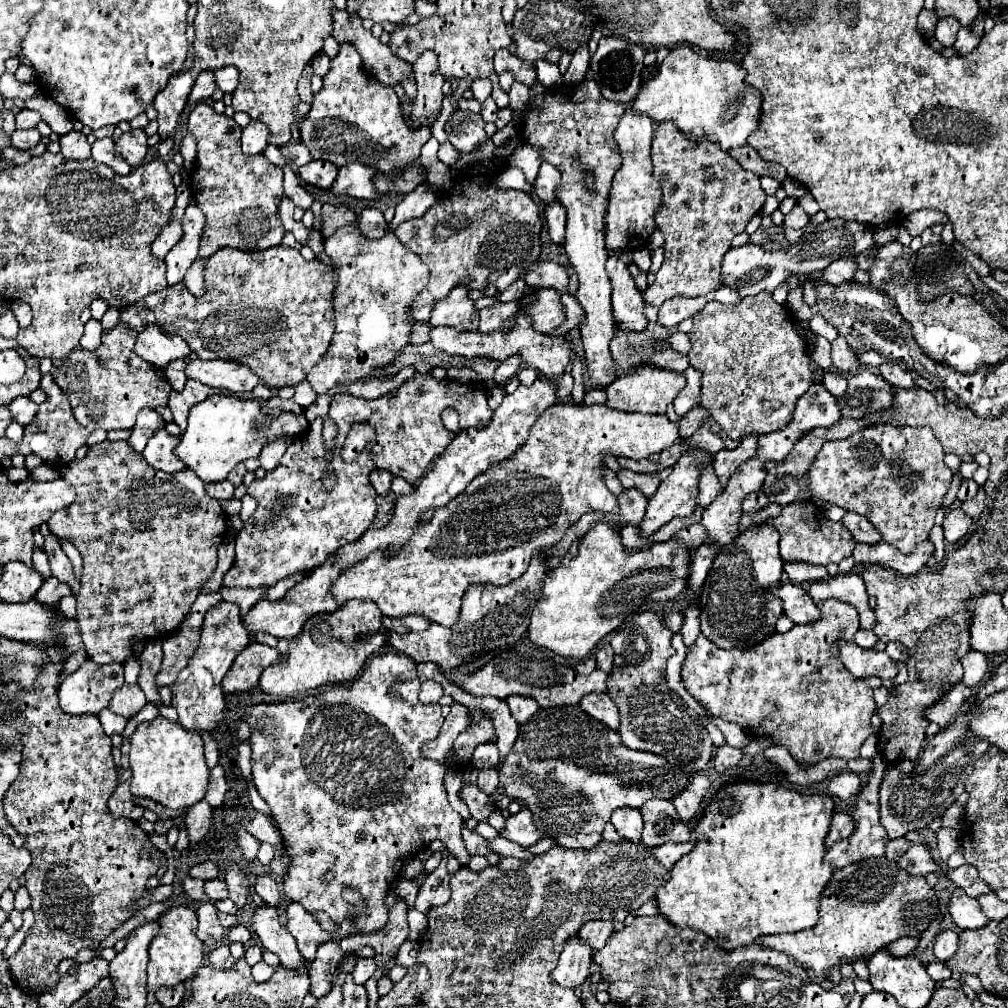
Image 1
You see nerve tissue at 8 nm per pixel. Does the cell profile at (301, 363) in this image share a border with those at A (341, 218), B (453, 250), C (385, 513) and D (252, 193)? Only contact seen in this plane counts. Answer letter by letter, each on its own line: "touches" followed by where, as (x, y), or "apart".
A: apart
B: apart
C: apart
D: touches (216, 253)

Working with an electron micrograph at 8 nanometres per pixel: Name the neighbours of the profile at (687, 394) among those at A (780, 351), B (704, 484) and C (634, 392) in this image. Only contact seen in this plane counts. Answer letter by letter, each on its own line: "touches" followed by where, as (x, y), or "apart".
A: touches (700, 381)
B: apart
C: touches (682, 389)

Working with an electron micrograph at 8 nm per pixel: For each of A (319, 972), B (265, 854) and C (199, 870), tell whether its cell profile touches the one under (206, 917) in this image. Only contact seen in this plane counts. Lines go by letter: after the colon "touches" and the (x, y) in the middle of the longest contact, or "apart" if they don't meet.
A: apart
B: apart
C: apart

